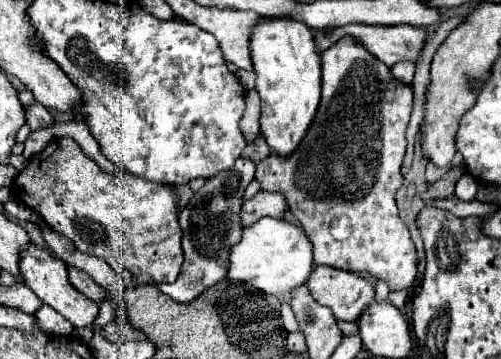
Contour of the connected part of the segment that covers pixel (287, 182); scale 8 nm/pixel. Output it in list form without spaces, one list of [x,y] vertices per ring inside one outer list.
[[[343,38],[339,40],[335,46],[331,46],[329,50],[325,50],[321,54],[323,60],[323,96],[321,96],[321,106],[319,112],[305,136],[305,140],[301,142],[301,146],[289,156],[289,158],[279,158],[275,154],[271,154],[267,160],[257,164],[257,172],[255,172],[255,180],[261,184],[261,190],[267,192],[281,192],[289,204],[289,210],[293,212],[293,216],[303,224],[307,238],[313,244],[313,256],[315,256],[315,264],[327,264],[333,268],[341,268],[341,270],[349,270],[349,272],[371,272],[375,278],[385,280],[389,284],[391,290],[399,290],[399,288],[409,288],[415,280],[417,274],[417,256],[415,256],[415,244],[411,242],[409,230],[403,224],[403,220],[397,214],[397,206],[395,206],[395,192],[401,188],[403,184],[403,176],[401,176],[401,162],[407,150],[407,138],[405,138],[405,130],[409,124],[409,116],[411,116],[411,108],[413,108],[413,92],[411,86],[407,84],[399,84],[389,66],[385,66],[383,62],[379,62],[377,58],[373,58],[373,54],[369,54],[365,48],[359,46],[357,40],[353,38]]]

